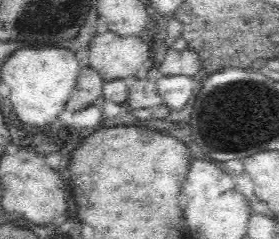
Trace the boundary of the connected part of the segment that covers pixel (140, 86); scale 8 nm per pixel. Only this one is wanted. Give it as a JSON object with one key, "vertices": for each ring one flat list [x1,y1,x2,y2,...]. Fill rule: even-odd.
{"vertices":[[151,67,143,79,133,76,130,82,127,103,132,108,154,109,165,104,163,96,158,92,157,81,161,77,159,67]]}

